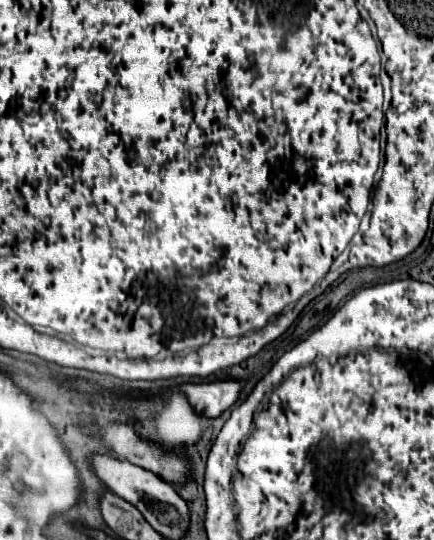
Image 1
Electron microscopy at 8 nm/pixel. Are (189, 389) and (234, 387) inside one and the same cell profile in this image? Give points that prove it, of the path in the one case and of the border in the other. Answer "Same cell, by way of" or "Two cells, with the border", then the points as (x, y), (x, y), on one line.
Same cell, by way of (211, 389)

